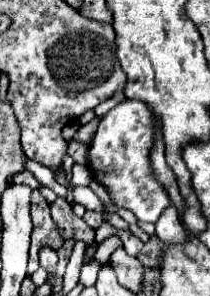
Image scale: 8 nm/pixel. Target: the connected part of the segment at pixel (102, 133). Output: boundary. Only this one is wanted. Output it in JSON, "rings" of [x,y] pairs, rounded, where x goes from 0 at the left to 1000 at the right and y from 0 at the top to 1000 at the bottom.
{"rings":[[[595,334],[481,399],[424,490],[424,564],[443,598],[510,632],[557,699],[633,713],[681,753],[738,753],[767,713],[814,693],[776,632],[710,578],[710,503],[729,483],[729,409],[710,395],[710,368],[681,341]]]}

